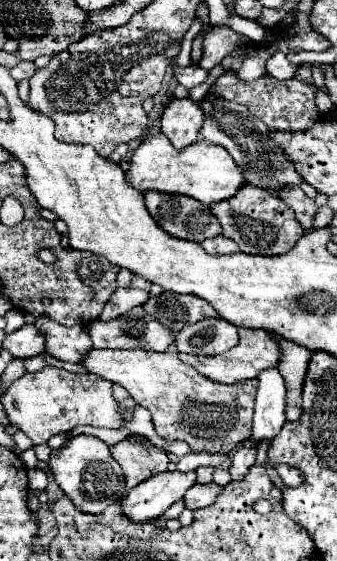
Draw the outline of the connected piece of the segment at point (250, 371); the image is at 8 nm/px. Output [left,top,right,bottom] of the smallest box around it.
[180,327,280,382]

